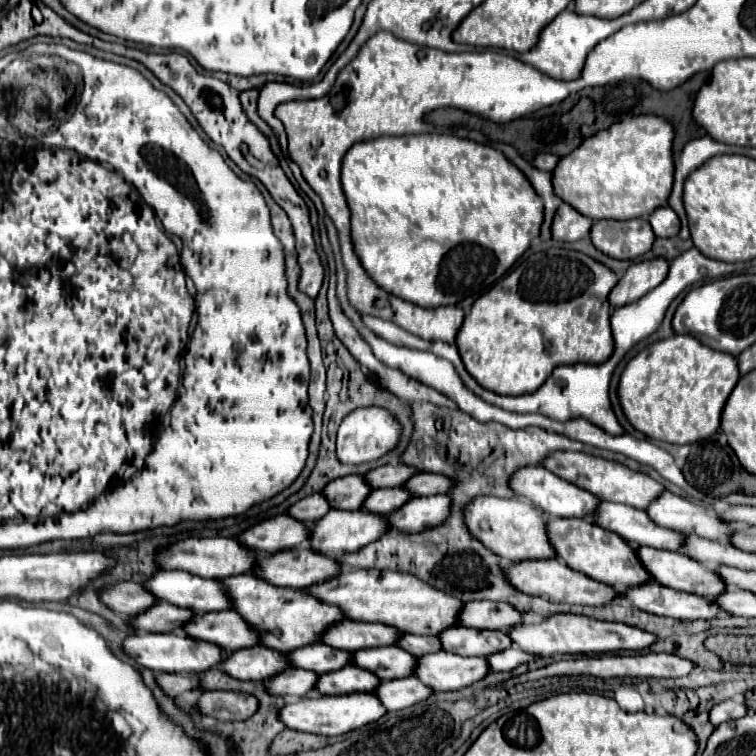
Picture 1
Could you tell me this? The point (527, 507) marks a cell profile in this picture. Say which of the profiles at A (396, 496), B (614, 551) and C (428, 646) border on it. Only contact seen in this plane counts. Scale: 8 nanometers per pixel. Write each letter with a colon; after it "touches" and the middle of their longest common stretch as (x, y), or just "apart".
A: apart
B: touches (549, 538)
C: apart

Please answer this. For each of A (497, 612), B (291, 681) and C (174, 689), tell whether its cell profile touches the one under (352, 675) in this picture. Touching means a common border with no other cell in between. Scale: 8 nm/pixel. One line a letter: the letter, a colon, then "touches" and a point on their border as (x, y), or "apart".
A: apart
B: touches (316, 681)
C: apart

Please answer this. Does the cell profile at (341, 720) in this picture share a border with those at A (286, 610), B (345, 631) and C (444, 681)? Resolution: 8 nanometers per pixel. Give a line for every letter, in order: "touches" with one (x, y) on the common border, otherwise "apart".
A: apart
B: apart
C: apart

